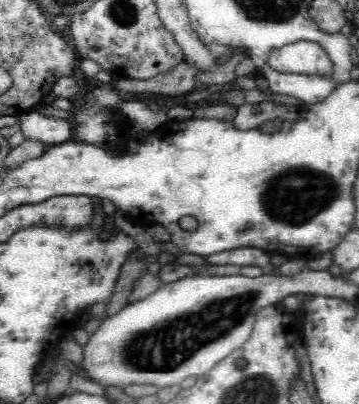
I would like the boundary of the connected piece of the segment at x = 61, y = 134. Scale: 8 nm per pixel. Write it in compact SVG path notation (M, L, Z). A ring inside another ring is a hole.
M35 110L22 112L18 116L17 125L20 126L20 131L22 131L25 140L39 140L47 147L72 140L73 126L71 126L69 118L47 118Z

